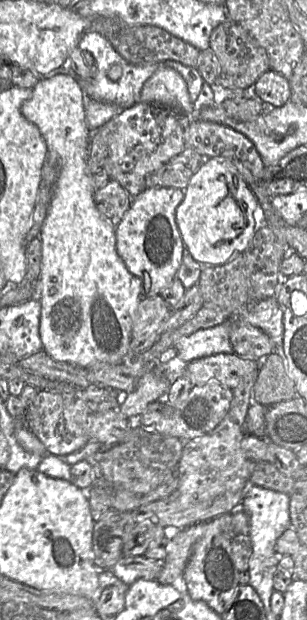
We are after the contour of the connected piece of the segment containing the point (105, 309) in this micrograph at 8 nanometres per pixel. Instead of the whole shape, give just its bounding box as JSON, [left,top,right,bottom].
[21,73,142,369]

